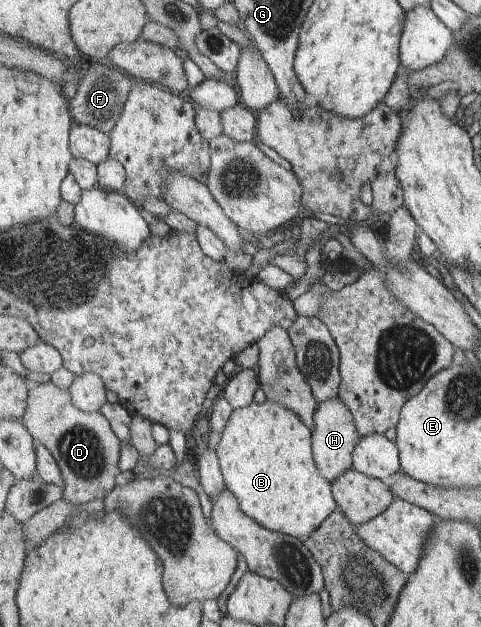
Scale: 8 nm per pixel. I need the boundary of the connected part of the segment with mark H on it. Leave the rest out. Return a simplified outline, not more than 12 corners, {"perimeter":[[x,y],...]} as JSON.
{"perimeter":[[342,401],[315,411],[313,452],[320,473],[334,483],[353,467],[363,438]]}

